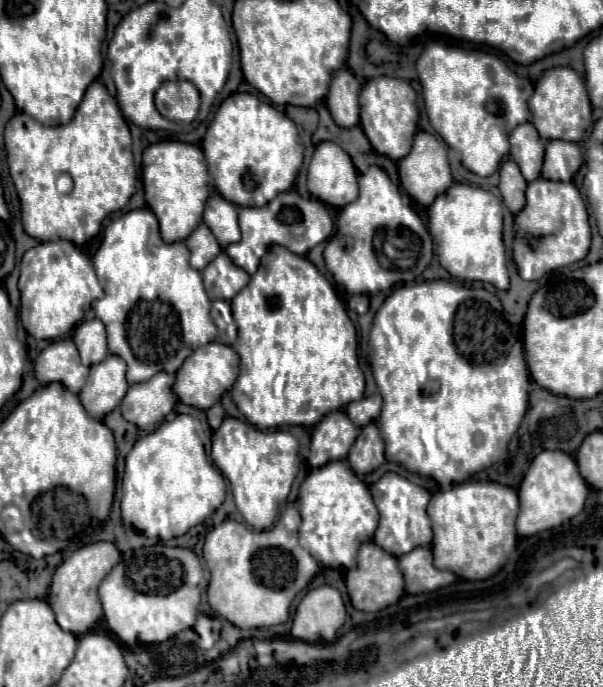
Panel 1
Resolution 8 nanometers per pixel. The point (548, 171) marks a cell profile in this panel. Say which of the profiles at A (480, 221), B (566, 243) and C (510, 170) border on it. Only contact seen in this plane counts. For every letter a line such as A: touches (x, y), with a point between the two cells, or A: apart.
A: apart
B: touches (556, 180)
C: apart

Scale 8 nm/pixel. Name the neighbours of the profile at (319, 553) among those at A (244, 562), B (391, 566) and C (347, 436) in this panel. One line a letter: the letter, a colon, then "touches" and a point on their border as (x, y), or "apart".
A: touches (299, 541)
B: touches (356, 555)
C: touches (326, 463)

